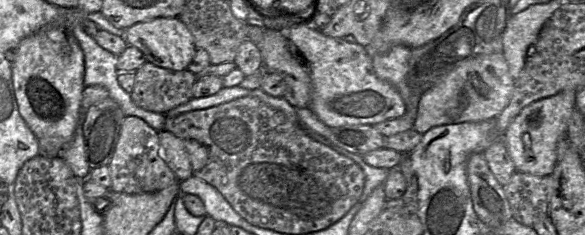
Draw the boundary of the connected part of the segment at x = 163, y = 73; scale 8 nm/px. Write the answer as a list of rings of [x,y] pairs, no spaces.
[[[145,62],[135,71],[133,102],[147,111],[166,114],[193,98],[196,75],[187,70],[173,71]]]

